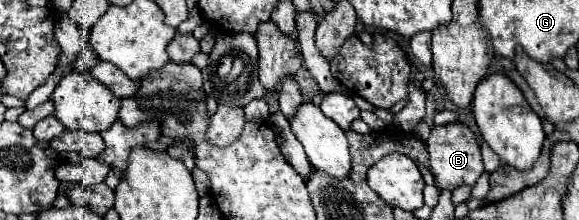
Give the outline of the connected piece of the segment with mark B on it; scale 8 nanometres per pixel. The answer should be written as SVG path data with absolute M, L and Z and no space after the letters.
M451 122L447 126L437 126L431 130L431 136L427 140L429 150L429 168L435 178L435 186L439 190L453 190L459 186L473 186L477 178L485 172L479 144L475 142L473 132L459 122Z

